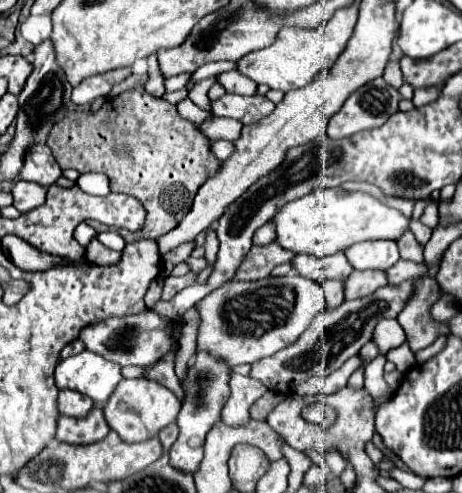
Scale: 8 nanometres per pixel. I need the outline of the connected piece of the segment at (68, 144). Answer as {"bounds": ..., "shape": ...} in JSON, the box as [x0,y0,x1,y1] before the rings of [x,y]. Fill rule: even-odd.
{"bounds":[48,85,220,243],"shape":[[[136,85],[134,89],[128,89],[118,97],[104,101],[104,105],[94,113],[68,111],[68,115],[52,127],[48,135],[48,147],[52,149],[52,155],[56,157],[60,169],[106,173],[106,177],[110,179],[112,191],[132,195],[144,207],[150,207],[148,219],[138,233],[130,233],[124,229],[118,231],[128,243],[146,239],[146,237],[158,239],[162,237],[162,233],[172,231],[182,221],[182,217],[190,211],[198,187],[214,171],[220,169],[220,161],[210,153],[210,139],[202,135],[190,121],[180,117],[176,111],[176,105],[170,105],[166,99],[146,93],[142,85]]]}

